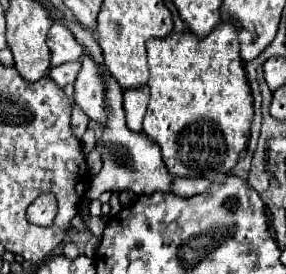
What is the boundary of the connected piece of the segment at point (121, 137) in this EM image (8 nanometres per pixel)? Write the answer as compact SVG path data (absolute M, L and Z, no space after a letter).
M67 23L67 27L73 31L75 39L85 47L85 51L99 63L103 75L105 75L105 83L107 83L107 105L109 105L109 121L105 125L105 133L103 133L103 147L101 147L101 155L103 155L103 169L91 177L91 185L89 185L89 193L87 197L99 199L99 195L103 191L123 191L123 189L131 189L137 195L151 195L155 191L169 191L171 185L171 175L161 159L161 149L157 147L157 143L153 143L153 139L145 137L145 133L135 133L125 125L125 113L121 101L123 101L123 93L119 83L107 73L105 65L103 65L103 57L101 57L101 47L97 45L97 41L93 39L93 35L85 29L81 29L79 25Z

